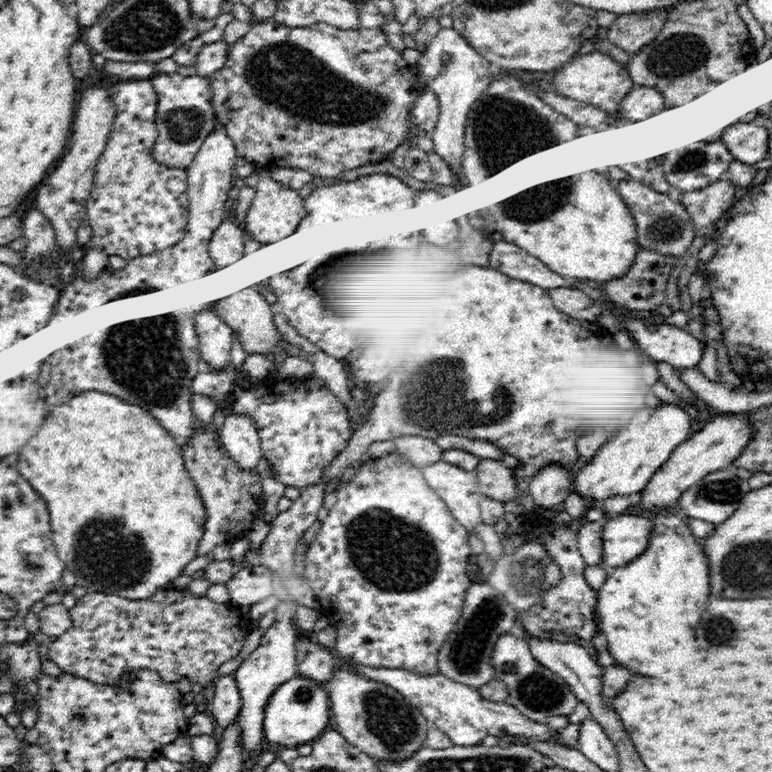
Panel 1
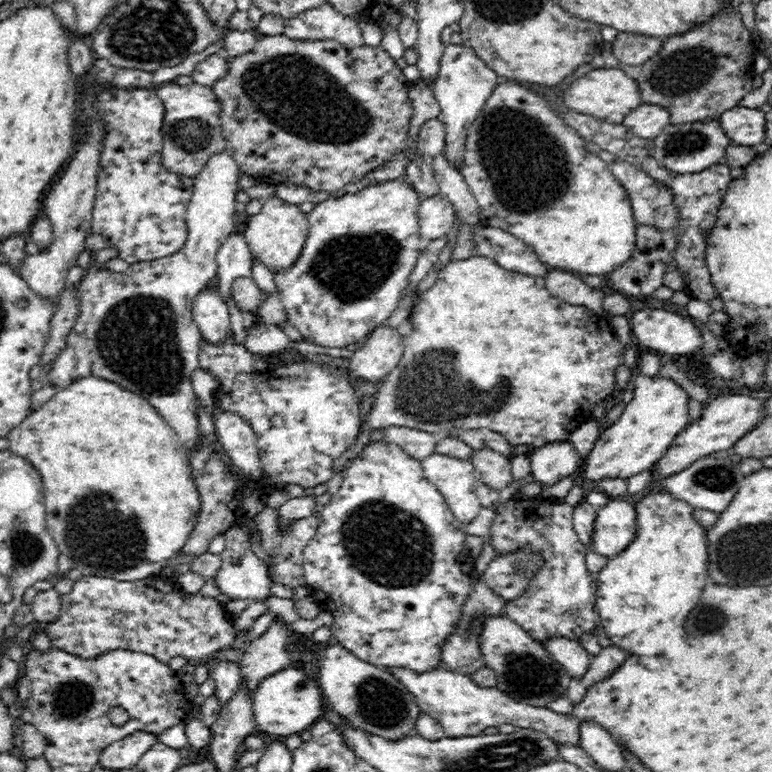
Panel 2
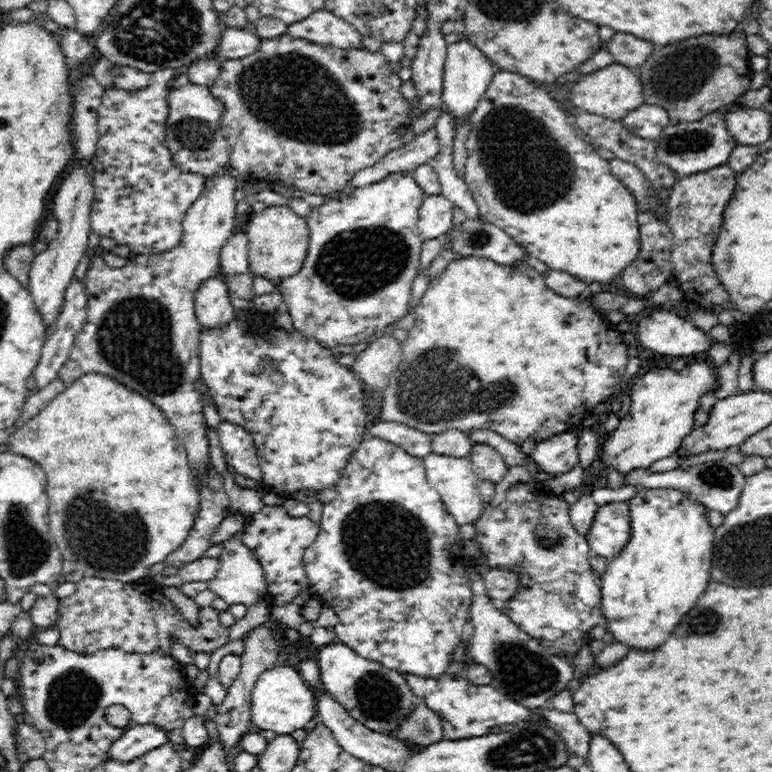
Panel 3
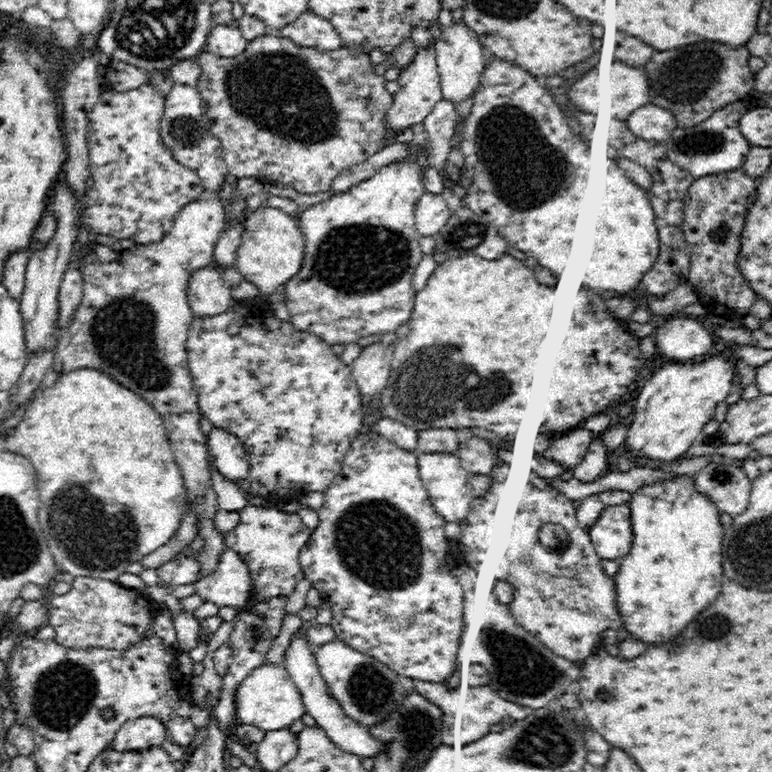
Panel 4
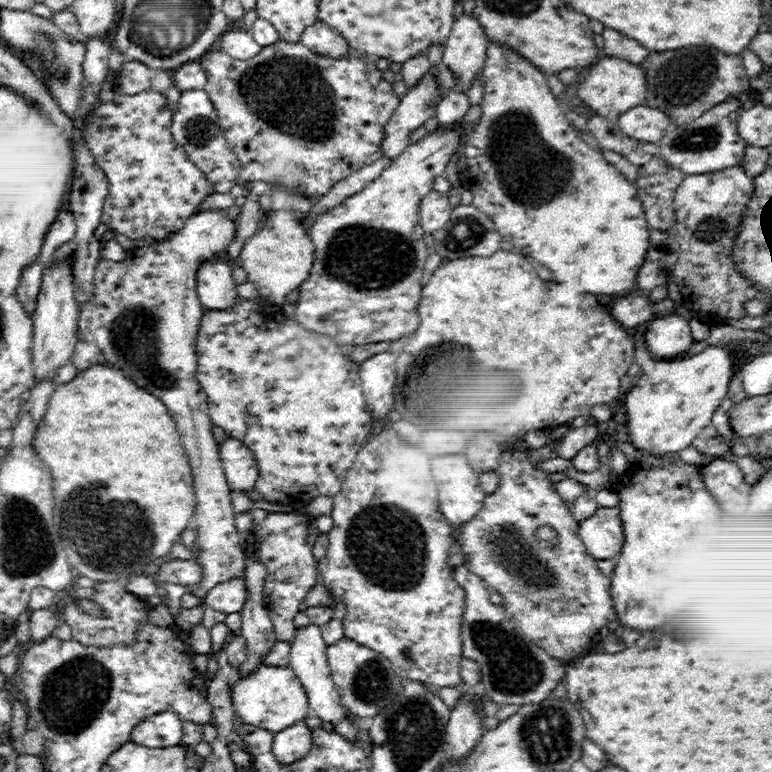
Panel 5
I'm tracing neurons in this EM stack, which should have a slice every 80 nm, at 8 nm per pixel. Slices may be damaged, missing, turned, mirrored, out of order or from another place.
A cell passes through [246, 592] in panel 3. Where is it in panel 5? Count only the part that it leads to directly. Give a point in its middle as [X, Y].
[229, 597]

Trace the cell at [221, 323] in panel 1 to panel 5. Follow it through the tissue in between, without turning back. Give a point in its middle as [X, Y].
[216, 287]

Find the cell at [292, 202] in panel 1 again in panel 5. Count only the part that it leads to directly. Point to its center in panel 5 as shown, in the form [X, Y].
[278, 258]

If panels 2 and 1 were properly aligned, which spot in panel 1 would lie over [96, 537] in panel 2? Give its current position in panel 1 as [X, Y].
[103, 555]

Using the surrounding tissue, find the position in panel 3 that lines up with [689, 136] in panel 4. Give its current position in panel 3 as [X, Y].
[681, 135]

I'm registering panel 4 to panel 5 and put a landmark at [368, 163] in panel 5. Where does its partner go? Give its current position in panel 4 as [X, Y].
[359, 161]

